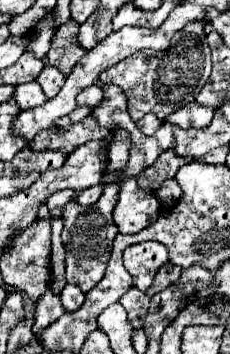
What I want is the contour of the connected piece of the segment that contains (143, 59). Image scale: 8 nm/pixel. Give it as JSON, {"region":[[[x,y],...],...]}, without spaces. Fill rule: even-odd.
{"region":[[[191,23],[171,39],[171,47],[165,53],[150,49],[139,51],[131,55],[131,59],[117,63],[117,67],[103,71],[103,75],[99,75],[99,81],[103,85],[117,85],[123,89],[133,121],[139,121],[147,113],[153,113],[163,121],[175,109],[195,101],[201,87],[207,83],[209,73],[211,49],[207,45],[207,33],[197,23]]]}

